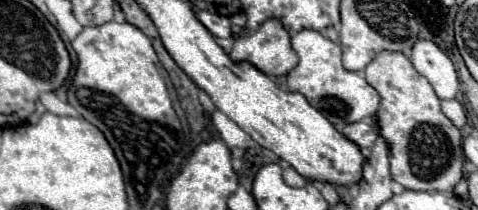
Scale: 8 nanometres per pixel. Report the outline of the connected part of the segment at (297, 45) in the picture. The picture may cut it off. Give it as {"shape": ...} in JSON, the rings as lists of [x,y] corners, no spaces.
{"shape":[[[301,30],[291,36],[293,50],[299,56],[299,64],[287,74],[287,90],[303,94],[313,108],[317,108],[337,128],[365,120],[379,108],[381,96],[359,72],[349,72],[341,64],[341,46],[331,42],[317,30]]]}

